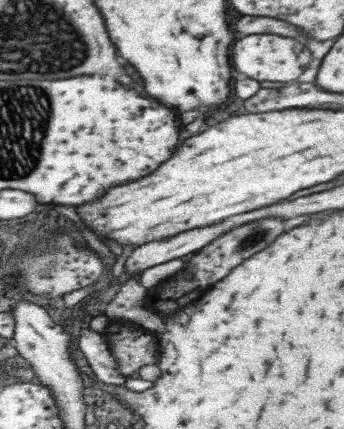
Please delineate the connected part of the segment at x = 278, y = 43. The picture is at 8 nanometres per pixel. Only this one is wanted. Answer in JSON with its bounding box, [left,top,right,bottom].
[230,35,312,83]

